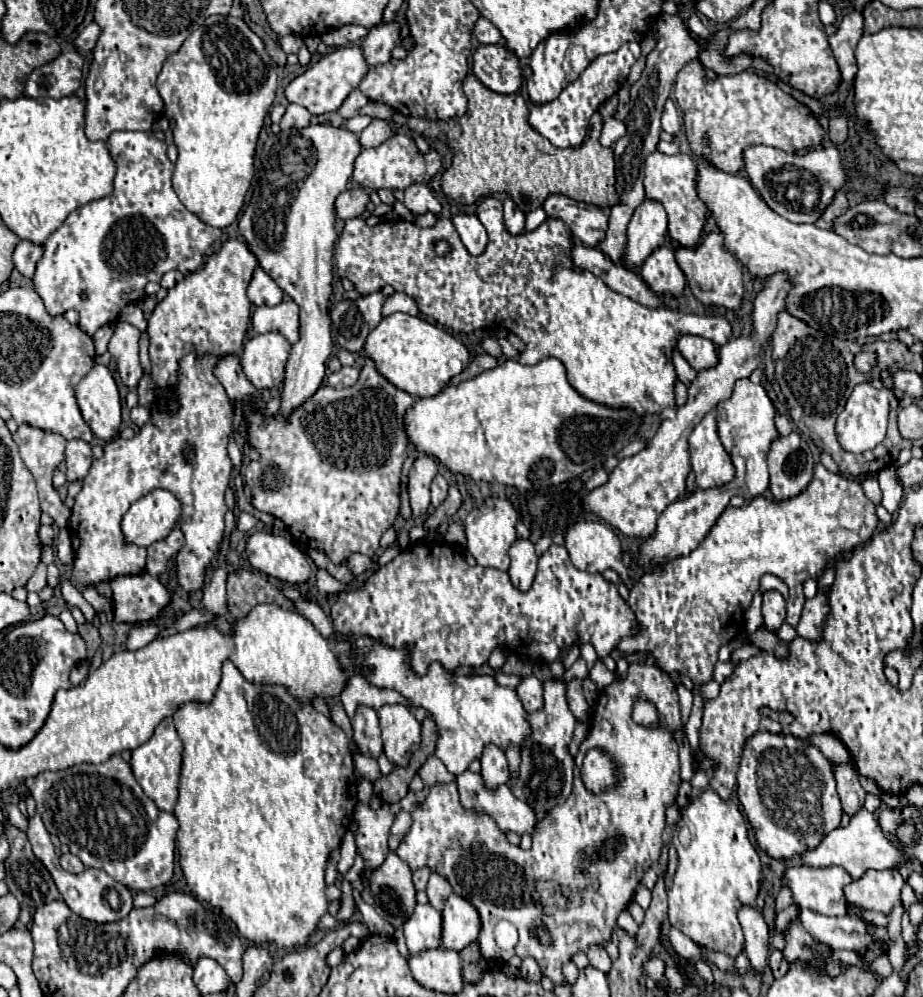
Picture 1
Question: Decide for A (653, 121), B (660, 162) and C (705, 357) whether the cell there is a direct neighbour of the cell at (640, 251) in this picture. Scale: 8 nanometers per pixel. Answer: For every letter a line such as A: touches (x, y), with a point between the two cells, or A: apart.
A: touches (627, 226)
B: touches (663, 208)
C: apart

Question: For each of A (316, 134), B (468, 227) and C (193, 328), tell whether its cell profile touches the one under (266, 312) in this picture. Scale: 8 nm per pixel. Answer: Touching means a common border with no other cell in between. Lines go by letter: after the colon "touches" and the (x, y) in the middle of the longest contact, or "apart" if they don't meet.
A: touches (298, 317)
B: apart
C: touches (250, 318)

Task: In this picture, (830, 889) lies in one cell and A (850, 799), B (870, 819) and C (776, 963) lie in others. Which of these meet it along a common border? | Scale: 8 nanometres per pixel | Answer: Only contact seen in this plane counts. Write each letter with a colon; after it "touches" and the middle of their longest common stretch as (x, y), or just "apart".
A: apart
B: touches (829, 867)
C: apart

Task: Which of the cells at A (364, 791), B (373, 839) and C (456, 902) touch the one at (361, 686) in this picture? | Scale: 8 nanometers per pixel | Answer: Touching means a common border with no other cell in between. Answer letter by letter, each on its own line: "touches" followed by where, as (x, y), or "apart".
A: apart
B: apart
C: apart

